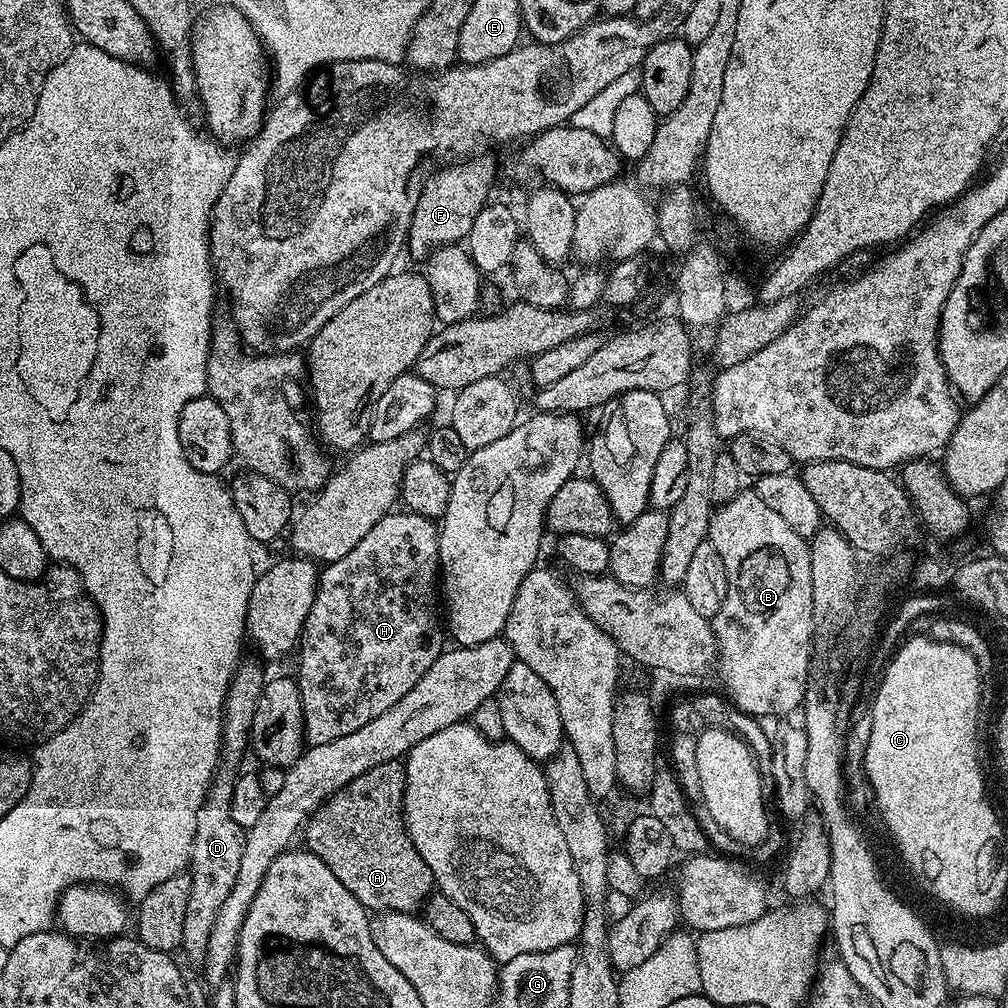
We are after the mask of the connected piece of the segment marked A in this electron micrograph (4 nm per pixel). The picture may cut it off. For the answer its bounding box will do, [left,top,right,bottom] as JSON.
[302,760,434,913]

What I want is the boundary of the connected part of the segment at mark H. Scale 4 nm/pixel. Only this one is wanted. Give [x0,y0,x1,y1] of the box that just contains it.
[294,510,446,745]

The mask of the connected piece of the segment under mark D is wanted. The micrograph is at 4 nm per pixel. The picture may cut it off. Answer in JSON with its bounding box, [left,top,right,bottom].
[182,659,266,962]

